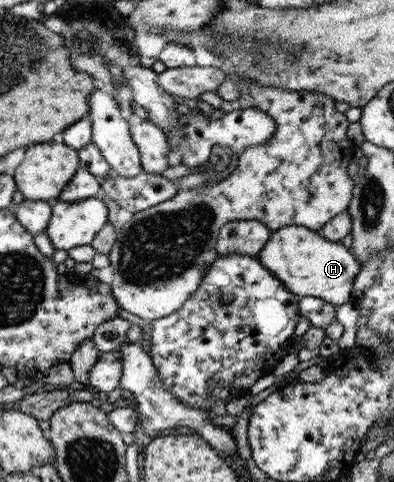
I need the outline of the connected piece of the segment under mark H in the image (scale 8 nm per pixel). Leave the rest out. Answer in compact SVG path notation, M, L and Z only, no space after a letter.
M299 225L277 229L269 238L257 257L287 286L289 292L298 297L318 297L334 306L350 301L353 282L361 267L352 251L343 243L328 241L319 231Z

